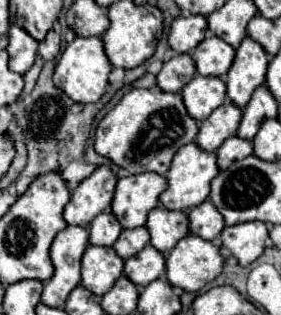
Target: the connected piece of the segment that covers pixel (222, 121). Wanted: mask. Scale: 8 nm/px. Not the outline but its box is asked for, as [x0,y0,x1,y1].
[195,101,243,151]

